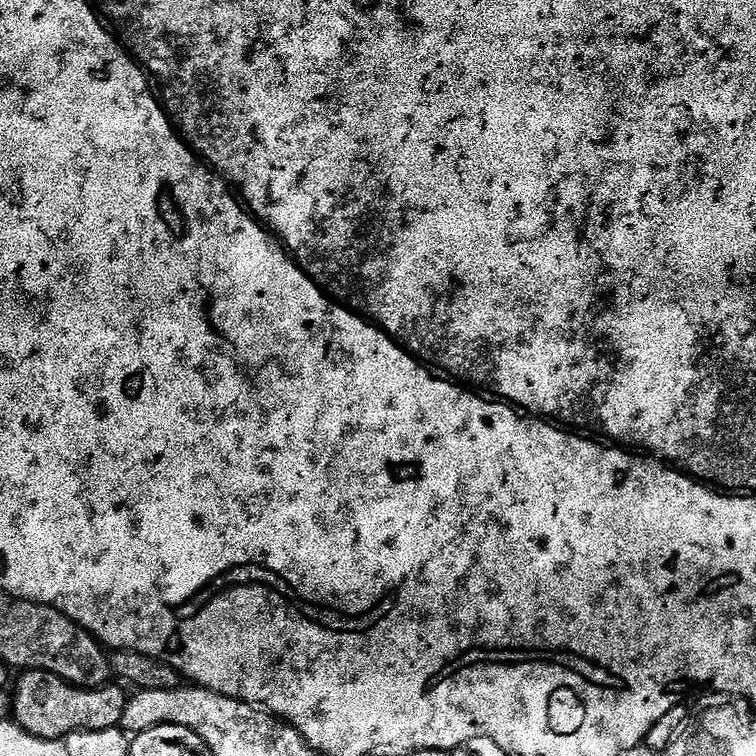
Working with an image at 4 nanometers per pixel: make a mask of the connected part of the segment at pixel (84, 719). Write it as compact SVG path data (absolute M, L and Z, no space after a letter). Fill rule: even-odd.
M37 668L21 671L19 676L16 692L11 693L12 716L22 730L43 740L63 740L78 730L119 728L122 714L126 714L129 693L119 683L109 682L99 688L79 688L69 680Z

